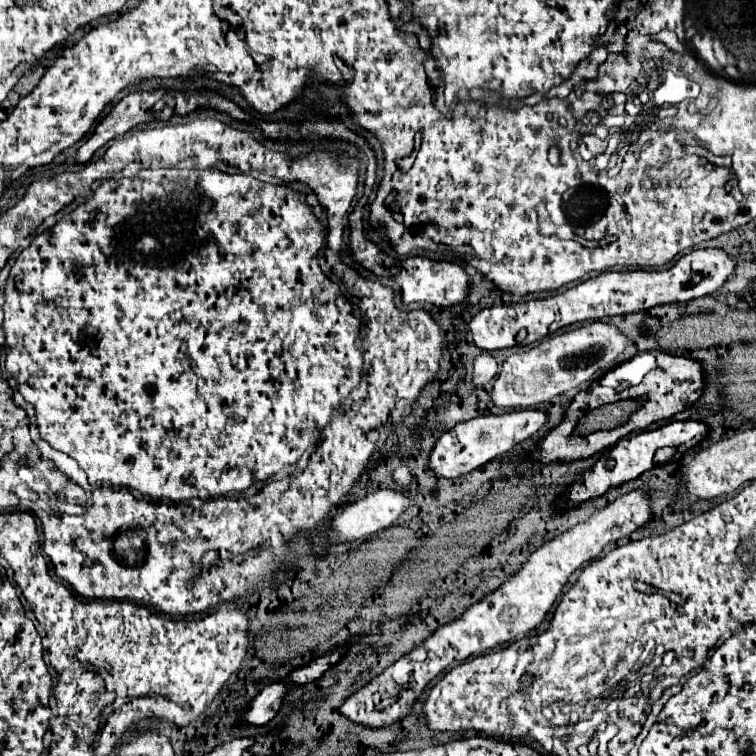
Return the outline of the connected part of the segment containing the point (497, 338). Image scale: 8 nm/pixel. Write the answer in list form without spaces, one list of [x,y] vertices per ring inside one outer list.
[[[694,249],[680,257],[670,269],[664,271],[604,271],[576,287],[546,299],[528,299],[510,305],[494,305],[482,309],[470,321],[474,343],[480,349],[504,349],[512,345],[530,345],[546,335],[580,321],[596,321],[602,317],[626,315],[646,311],[662,303],[684,303],[696,297],[718,291],[736,269],[736,259],[724,249]]]

